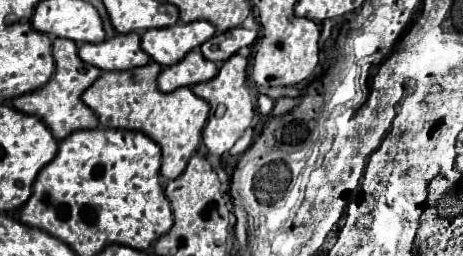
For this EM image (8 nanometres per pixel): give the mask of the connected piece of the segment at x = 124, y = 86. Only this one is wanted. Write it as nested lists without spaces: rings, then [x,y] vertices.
[[[150,62],[144,68],[128,72],[102,72],[100,78],[84,92],[82,100],[96,112],[104,128],[138,130],[150,136],[162,148],[162,170],[166,180],[178,178],[190,156],[196,152],[202,140],[202,128],[208,120],[208,102],[194,96],[192,90],[174,90],[174,94],[162,94],[156,86],[156,78],[162,66]]]

